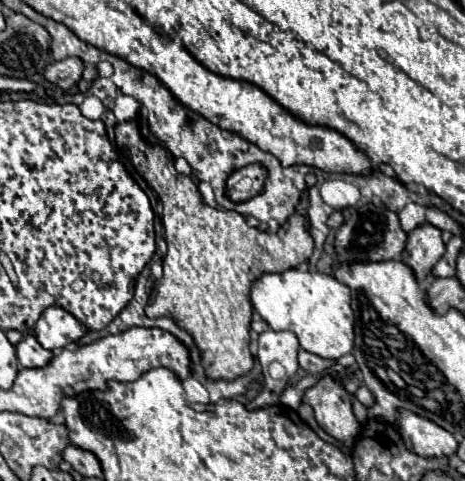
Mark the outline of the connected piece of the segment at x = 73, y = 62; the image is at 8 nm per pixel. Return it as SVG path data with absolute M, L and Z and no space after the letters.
M67 57L47 65L45 79L59 85L61 89L69 89L81 79L81 73L83 73L81 69L83 69L83 63L79 57Z

